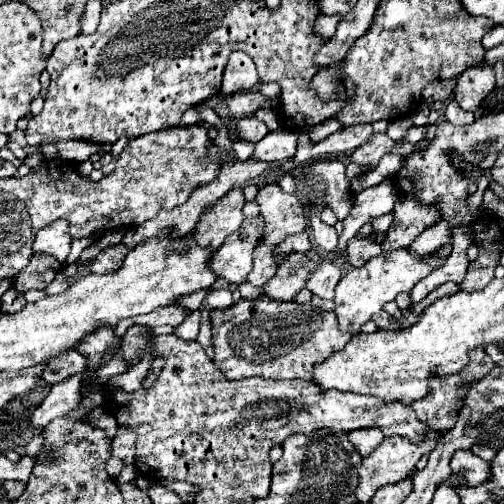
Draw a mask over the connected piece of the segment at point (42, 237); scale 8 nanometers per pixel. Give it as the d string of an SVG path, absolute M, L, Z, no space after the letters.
M57 220L47 228L41 228L33 240L33 254L51 254L61 264L65 262L71 248L69 224L65 220Z

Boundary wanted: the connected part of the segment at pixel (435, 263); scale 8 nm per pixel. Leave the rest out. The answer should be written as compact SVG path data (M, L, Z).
M399 248L393 252L385 252L385 256L383 254L375 256L361 268L351 268L339 280L333 298L339 330L357 336L361 332L361 326L369 322L375 312L381 312L385 302L395 300L395 296L401 292L409 292L421 278L425 278L441 264L443 260L437 260L435 256L411 256L405 248Z

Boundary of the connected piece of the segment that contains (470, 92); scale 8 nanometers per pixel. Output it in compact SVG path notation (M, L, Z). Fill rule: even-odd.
M489 64L467 68L453 90L453 100L467 112L475 112L481 100L495 88L495 72Z

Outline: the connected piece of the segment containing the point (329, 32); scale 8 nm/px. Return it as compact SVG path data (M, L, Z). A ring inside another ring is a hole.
M317 16L315 24L313 24L313 34L321 36L323 40L329 40L329 36L333 36L337 24L339 24L337 16Z

